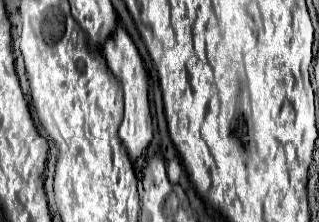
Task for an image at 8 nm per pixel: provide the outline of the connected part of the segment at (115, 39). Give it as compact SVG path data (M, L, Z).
M119 25L115 29L115 35L111 35L111 39L107 39L107 43L103 45L103 57L105 57L111 73L123 85L123 93L125 93L125 117L123 117L123 123L119 127L119 139L127 147L127 153L129 153L131 161L135 161L147 149L147 145L153 139L153 119L151 119L151 107L149 107L147 71L143 67L143 59L141 59L139 51L137 51L133 39L129 37L129 33L125 31L123 25Z

